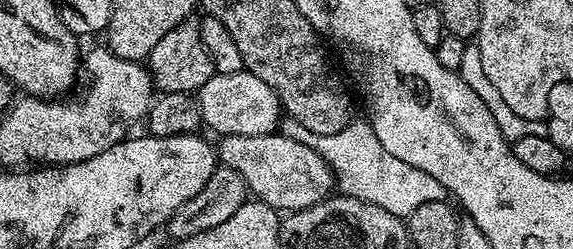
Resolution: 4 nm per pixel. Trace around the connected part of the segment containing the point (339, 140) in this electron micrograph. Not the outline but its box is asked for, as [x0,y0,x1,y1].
[279,117,447,217]

